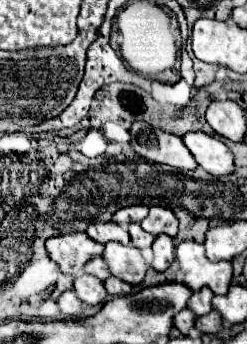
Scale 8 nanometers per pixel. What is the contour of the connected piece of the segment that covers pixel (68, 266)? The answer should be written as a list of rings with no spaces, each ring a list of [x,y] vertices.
[[[65,233],[47,239],[49,257],[65,275],[79,275],[85,261],[103,253],[103,243],[93,241],[87,233]]]

